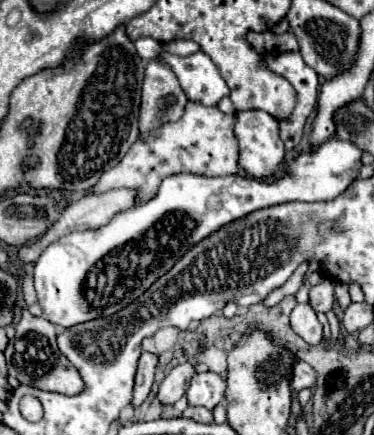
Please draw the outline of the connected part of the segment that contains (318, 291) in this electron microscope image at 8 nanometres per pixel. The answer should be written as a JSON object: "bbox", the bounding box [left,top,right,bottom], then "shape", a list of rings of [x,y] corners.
{"bbox":[308,279,334,313],"shape":[[[324,279],[320,285],[312,287],[308,303],[316,313],[328,313],[334,303],[334,283],[330,279]]]}

